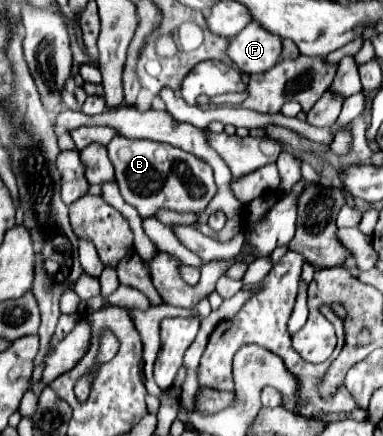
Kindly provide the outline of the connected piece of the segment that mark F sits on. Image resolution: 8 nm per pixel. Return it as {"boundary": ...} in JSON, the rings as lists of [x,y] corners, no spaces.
{"boundary":[[[250,22],[230,40],[226,54],[246,74],[266,72],[280,58],[280,38],[260,28],[260,24]]]}

